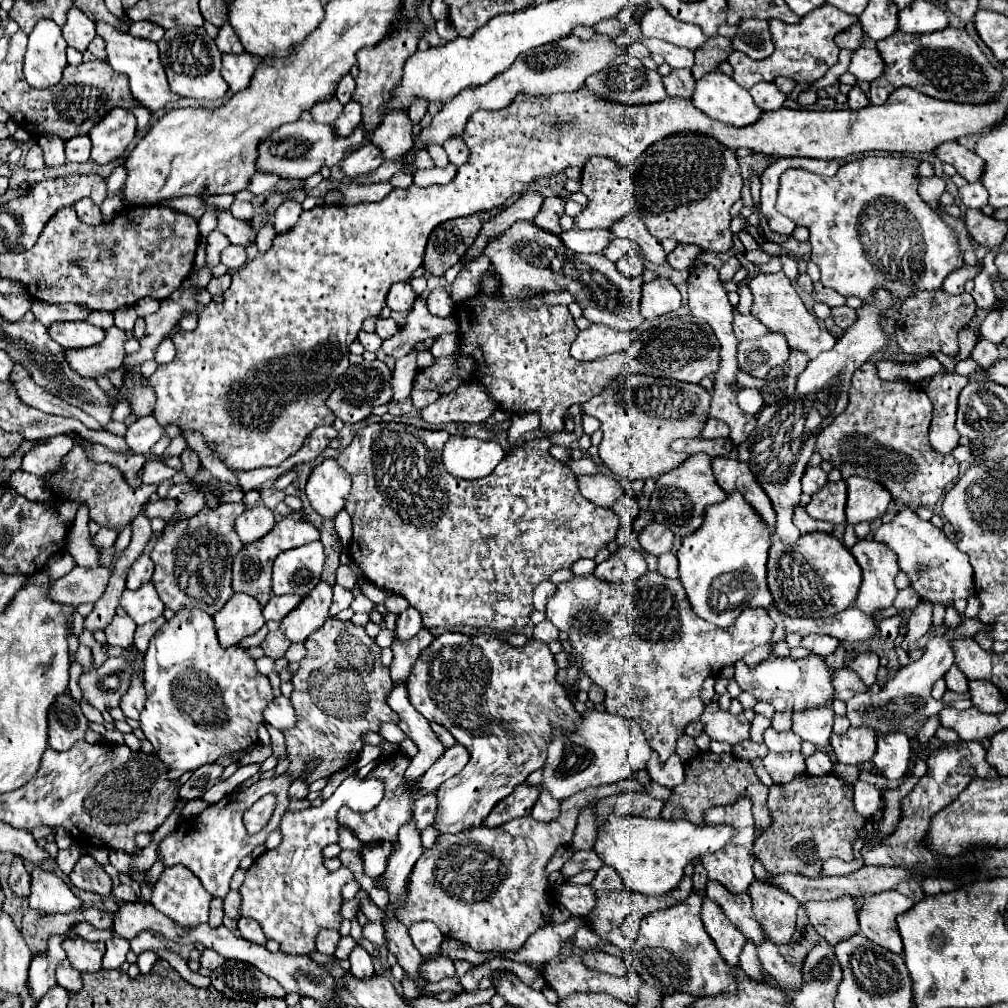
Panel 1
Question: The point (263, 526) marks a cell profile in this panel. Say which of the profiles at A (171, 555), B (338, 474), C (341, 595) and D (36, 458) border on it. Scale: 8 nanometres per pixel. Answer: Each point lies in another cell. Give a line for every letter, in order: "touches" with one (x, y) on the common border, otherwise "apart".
A: touches (235, 528)
B: apart
C: apart
D: apart

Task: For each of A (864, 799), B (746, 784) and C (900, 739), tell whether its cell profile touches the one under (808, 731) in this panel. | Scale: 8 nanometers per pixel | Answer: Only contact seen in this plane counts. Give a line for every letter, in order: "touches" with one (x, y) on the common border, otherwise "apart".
A: apart
B: apart
C: apart

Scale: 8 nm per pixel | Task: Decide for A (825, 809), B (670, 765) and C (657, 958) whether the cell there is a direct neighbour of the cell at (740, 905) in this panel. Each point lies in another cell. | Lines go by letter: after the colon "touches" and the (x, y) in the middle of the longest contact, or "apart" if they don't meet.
A: apart
B: apart
C: touches (705, 888)

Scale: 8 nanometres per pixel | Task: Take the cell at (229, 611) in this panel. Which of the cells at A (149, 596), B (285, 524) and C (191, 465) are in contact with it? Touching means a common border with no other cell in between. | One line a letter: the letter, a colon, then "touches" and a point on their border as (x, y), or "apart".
A: apart
B: touches (252, 596)
C: apart

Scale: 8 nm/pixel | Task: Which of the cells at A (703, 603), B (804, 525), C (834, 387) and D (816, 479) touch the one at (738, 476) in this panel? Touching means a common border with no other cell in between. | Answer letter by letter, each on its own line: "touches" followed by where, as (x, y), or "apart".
A: touches (752, 507)
B: apart
C: touches (763, 490)
D: apart

